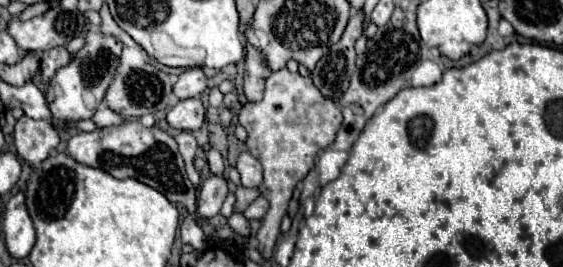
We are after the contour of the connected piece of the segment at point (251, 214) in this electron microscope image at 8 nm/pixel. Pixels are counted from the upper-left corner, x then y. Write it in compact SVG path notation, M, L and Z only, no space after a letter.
M259 196L245 212L243 212L243 216L247 218L247 220L261 220L263 216L265 216L265 212L269 210L269 202L263 198L263 196Z

